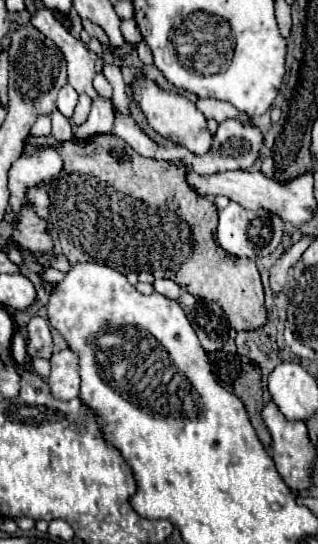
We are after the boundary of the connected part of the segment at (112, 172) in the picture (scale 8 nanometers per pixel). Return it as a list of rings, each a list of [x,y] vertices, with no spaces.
[[[113,134],[95,136],[87,144],[75,138],[71,142],[57,142],[53,136],[47,136],[45,144],[55,146],[65,160],[57,186],[53,182],[53,188],[49,190],[49,222],[57,232],[63,256],[69,264],[97,262],[123,274],[151,272],[153,276],[173,280],[189,294],[217,302],[223,308],[229,326],[237,332],[259,330],[267,324],[265,292],[255,260],[231,256],[217,244],[217,206],[189,186],[185,166],[141,158],[127,142]]]

